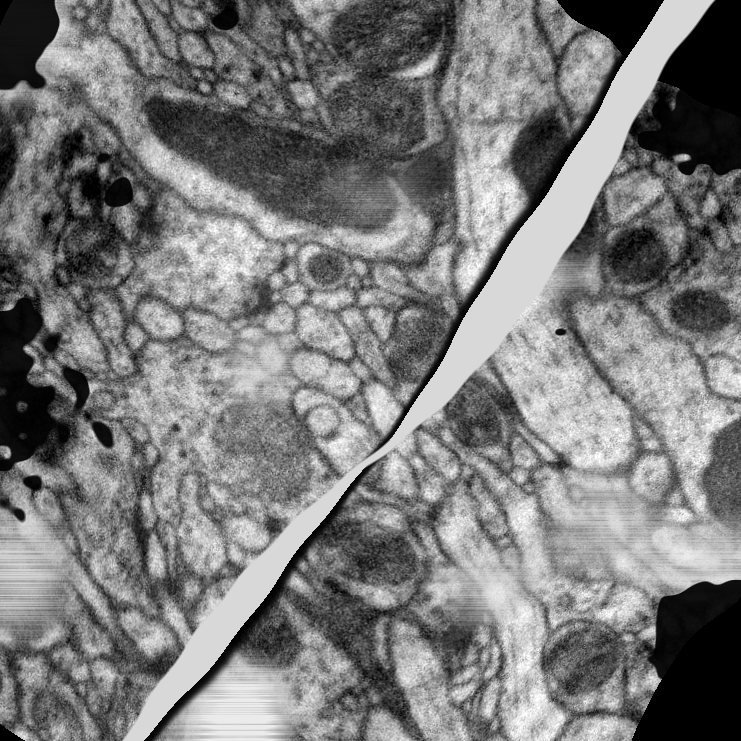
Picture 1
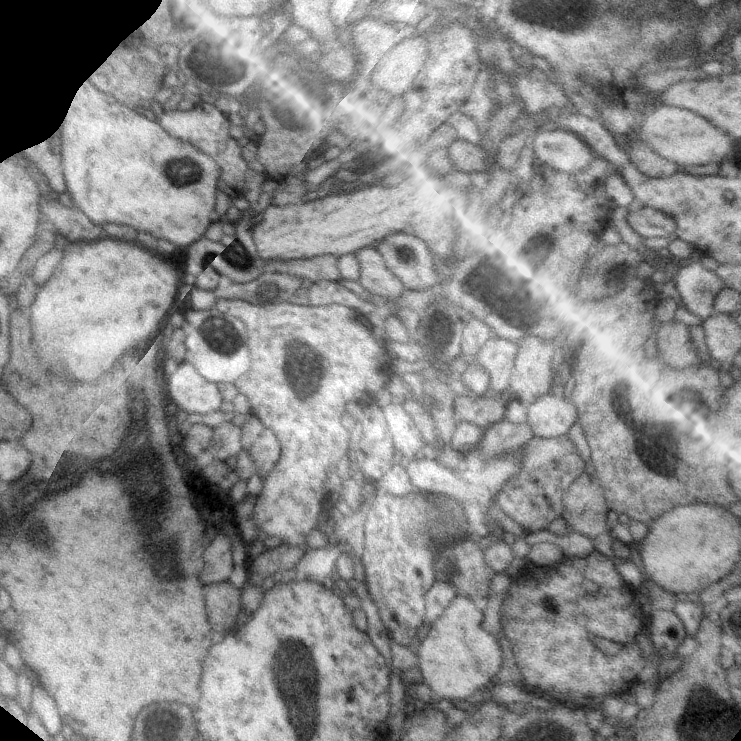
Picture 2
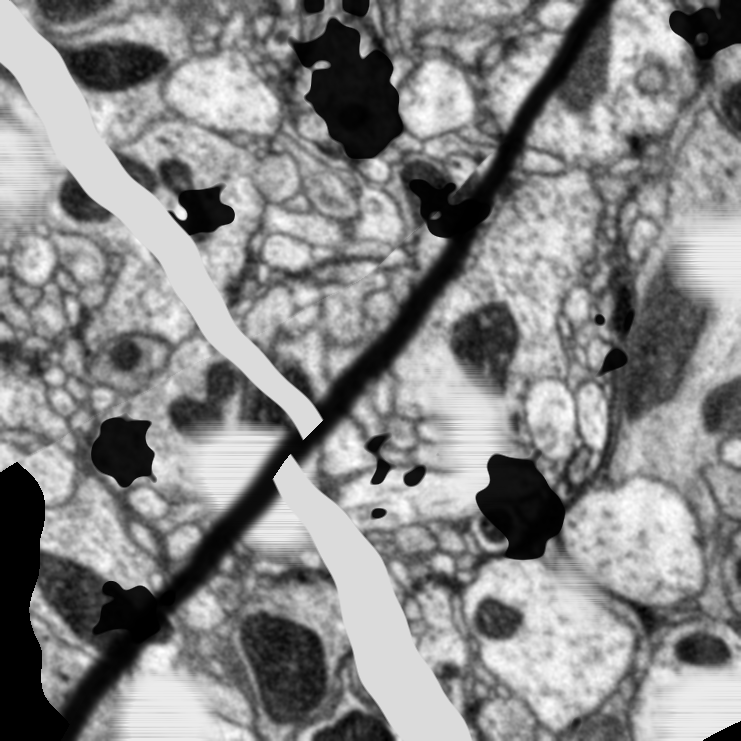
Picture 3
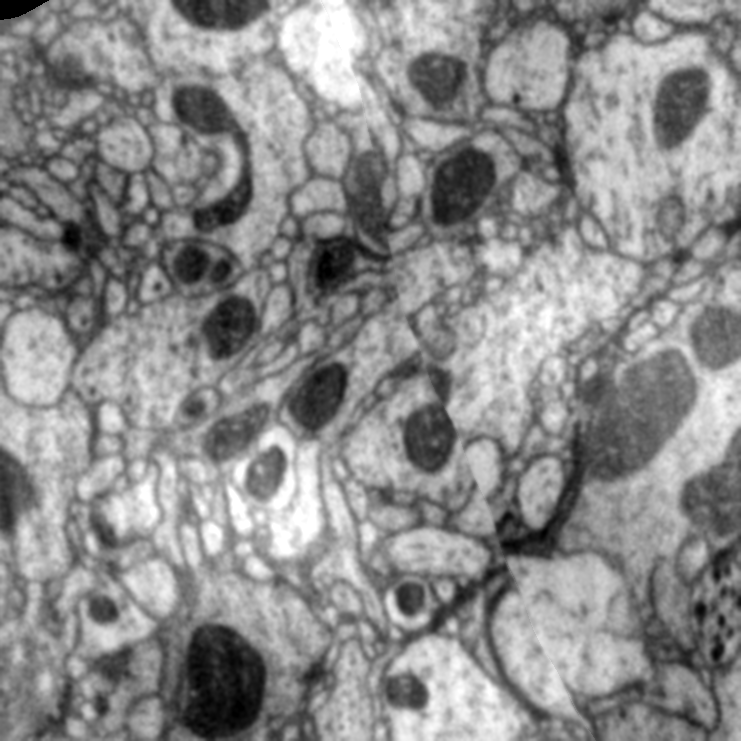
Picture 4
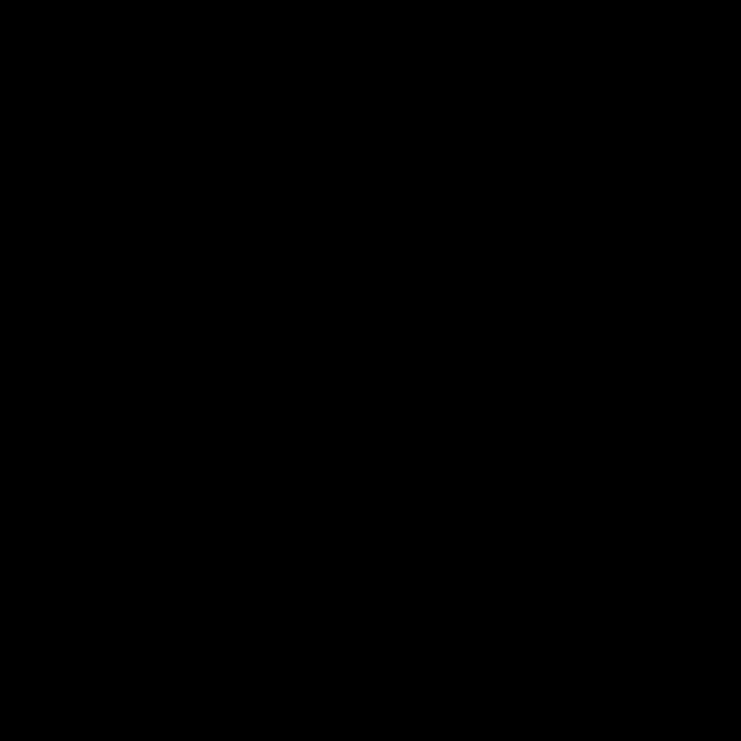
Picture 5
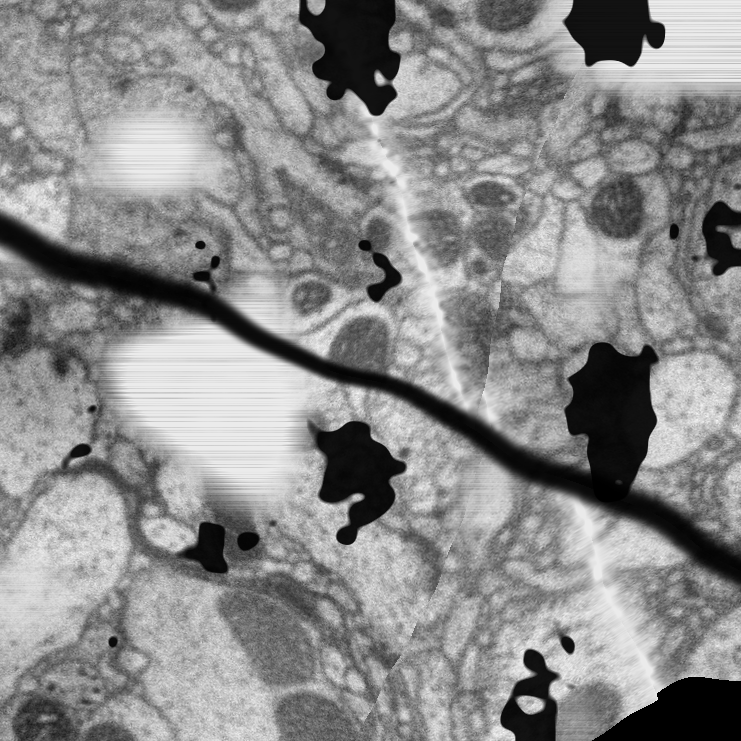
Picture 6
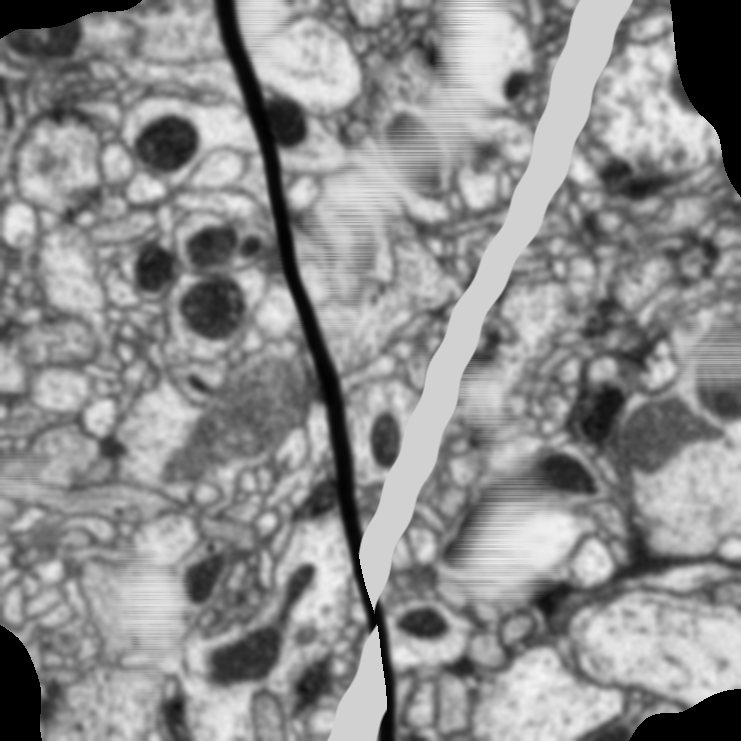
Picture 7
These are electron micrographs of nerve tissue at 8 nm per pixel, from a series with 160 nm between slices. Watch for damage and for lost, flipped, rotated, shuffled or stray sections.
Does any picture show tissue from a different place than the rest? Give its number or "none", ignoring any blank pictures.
1

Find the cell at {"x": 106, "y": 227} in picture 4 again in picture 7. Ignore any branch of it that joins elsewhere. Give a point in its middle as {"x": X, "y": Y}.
{"x": 122, "y": 295}

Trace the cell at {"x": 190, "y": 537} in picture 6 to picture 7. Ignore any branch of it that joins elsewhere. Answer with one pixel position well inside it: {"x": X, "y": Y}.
{"x": 594, "y": 567}

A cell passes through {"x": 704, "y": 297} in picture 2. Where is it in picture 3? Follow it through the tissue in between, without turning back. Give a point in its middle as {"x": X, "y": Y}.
{"x": 48, "y": 316}

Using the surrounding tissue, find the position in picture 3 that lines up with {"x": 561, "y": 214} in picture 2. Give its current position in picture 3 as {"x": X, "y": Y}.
{"x": 165, "y": 437}

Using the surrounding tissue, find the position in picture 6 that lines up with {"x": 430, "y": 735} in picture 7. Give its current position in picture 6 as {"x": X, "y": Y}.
{"x": 34, "y": 331}

